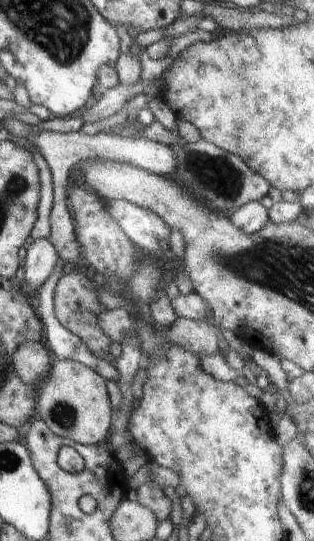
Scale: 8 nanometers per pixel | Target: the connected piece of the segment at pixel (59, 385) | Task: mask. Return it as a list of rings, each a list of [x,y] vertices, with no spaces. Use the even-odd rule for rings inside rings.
[[[53,356],[52,368],[40,386],[37,410],[46,426],[56,435],[83,445],[107,442],[111,428],[112,408],[104,378],[90,366]]]

